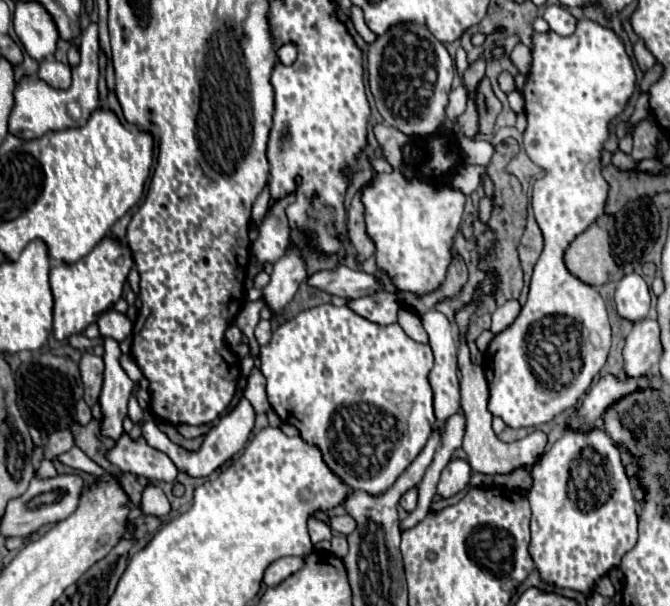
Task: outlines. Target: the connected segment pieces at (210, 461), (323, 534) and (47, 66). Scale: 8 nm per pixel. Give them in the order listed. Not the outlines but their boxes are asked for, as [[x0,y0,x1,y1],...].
[[142,397,256,477],[308,517,330,543],[38,59,70,89]]

